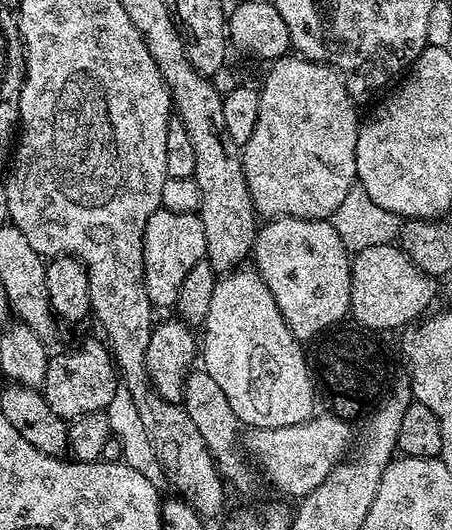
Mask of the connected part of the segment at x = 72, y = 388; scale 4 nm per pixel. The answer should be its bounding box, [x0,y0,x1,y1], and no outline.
[41,339,120,421]

